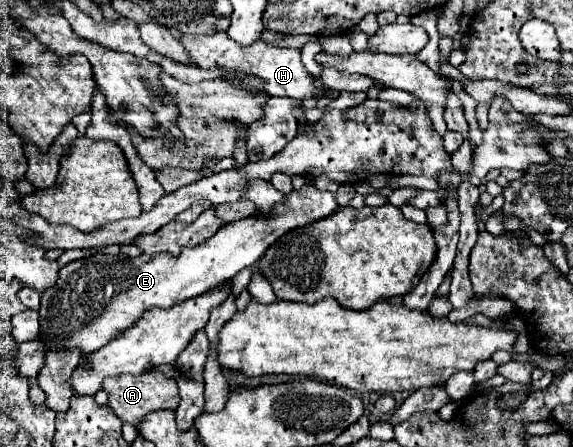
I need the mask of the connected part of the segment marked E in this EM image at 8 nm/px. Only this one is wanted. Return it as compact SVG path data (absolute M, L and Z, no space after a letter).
M305 185L301 191L291 191L287 195L287 207L279 207L279 215L275 215L275 219L255 219L255 215L253 215L253 217L243 219L239 223L231 223L231 225L219 229L205 243L201 243L197 247L185 247L177 259L171 259L171 255L139 255L135 259L119 259L117 255L97 253L89 259L73 261L59 271L57 285L51 287L51 291L45 291L41 295L41 307L39 307L41 335L39 337L47 343L47 349L79 347L83 353L99 351L111 339L115 339L119 333L127 331L139 319L139 315L143 315L143 311L147 311L151 307L163 307L163 309L173 307L179 301L197 297L197 295L209 291L211 287L229 281L245 267L255 265L265 255L267 247L279 239L279 235L285 235L287 231L291 231L295 227L303 227L307 223L319 221L319 219L335 213L337 207L339 205L337 205L333 193L319 191L317 187Z

